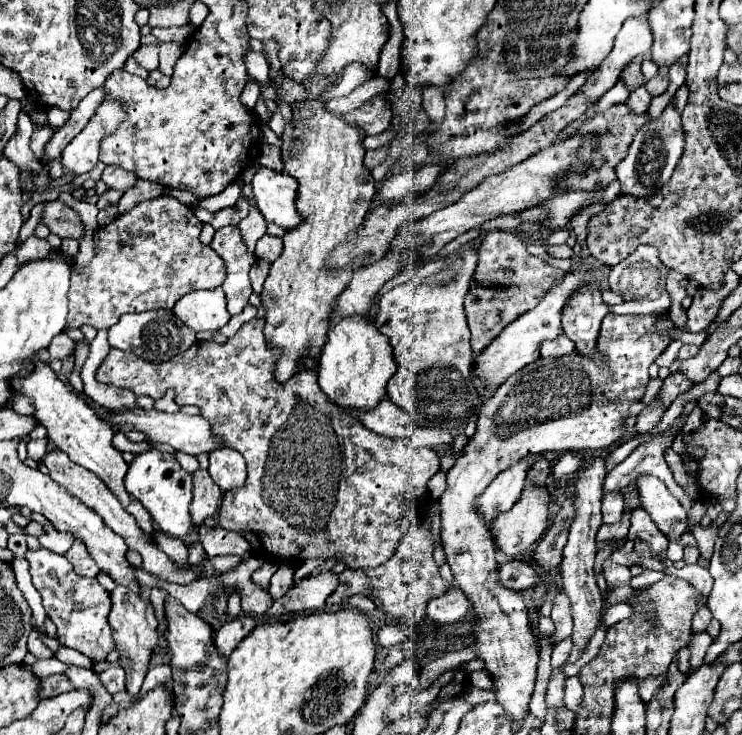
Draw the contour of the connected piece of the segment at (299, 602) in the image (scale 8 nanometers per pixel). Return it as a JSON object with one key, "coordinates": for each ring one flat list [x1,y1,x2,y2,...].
{"coordinates":[[324,569,318,575,302,577,294,589,274,601,266,615,282,615,288,611,320,611,326,597,338,587,338,575,332,569]]}

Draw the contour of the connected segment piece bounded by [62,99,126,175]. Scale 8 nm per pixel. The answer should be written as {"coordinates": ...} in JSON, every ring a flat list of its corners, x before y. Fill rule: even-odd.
{"coordinates":[[120,99,104,101,98,111,92,115,90,123,78,133,62,151,64,173,88,173,98,163,100,141,118,131,126,121,126,109]]}

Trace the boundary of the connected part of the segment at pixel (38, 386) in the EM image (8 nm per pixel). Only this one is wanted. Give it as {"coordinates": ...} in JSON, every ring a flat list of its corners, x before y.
{"coordinates":[[34,357,32,373,28,373,26,377,24,375,14,377,14,381,10,381,10,385,16,395,32,399,34,417,48,429,50,443,56,449,64,451,74,463,90,469,102,481,106,481,106,485,112,489,112,493,118,497,118,501,122,501,122,507,130,515,134,515,134,519,138,521,138,525,142,525,142,529,146,533,152,533,154,525,152,525,150,513,146,513,144,505,140,501,134,501,134,497,130,497,124,489,124,475,128,471,128,463,124,461,122,451,118,451,112,445,112,437,116,433,112,423,106,421,104,417,100,417,96,409,92,409,78,393,74,393,62,379,58,379,56,373,50,369,50,365,44,363,40,357]]}

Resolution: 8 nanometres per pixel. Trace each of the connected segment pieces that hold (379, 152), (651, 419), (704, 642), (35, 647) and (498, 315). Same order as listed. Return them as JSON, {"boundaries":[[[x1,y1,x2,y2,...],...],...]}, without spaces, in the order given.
{"boundaries":[[[384,145,384,147,380,147,380,149,366,149,364,167,366,167,368,171,372,171,374,167,378,167,378,165,382,165,382,163,386,161,388,153,390,153,390,145]],[[652,403,644,413,640,413,638,423,636,423,636,435,640,435,640,433,646,433,646,431,654,429,654,425,660,421,662,413,664,413,662,409,654,409,654,403]],[[704,631,700,634,693,634,692,641,690,641,690,649,692,649,692,655,690,655,690,665,702,665,704,661,704,655,708,651,708,647,712,645,712,637]],[[32,629,30,637,28,637,28,649,30,649,38,659,46,659,46,657,52,657,52,655,54,655,54,653,42,643,40,633,36,633,36,629]],[[512,231,484,233,480,243,478,271,474,273,474,285,464,299,464,309,472,333,472,351,480,353,508,323,538,305,542,293,546,293,558,275,560,273,556,267,546,263,542,257,530,255,524,241]]]}

